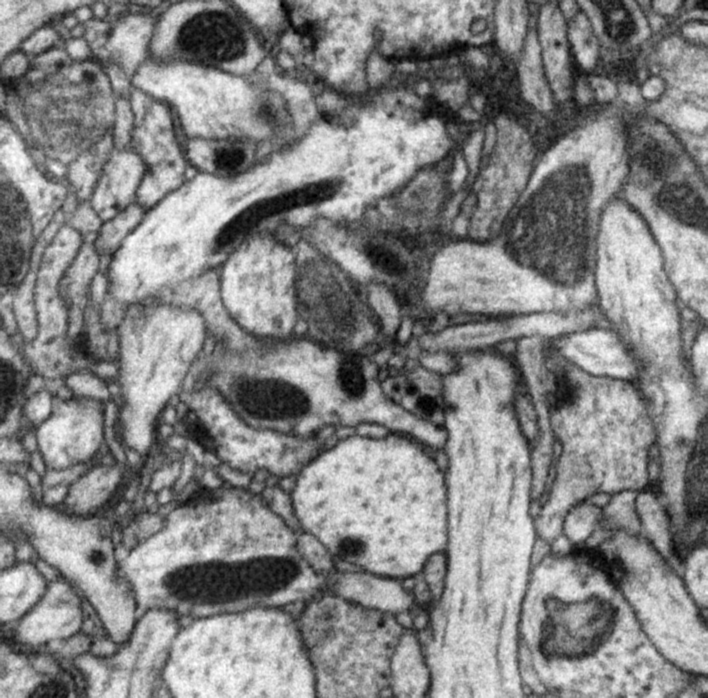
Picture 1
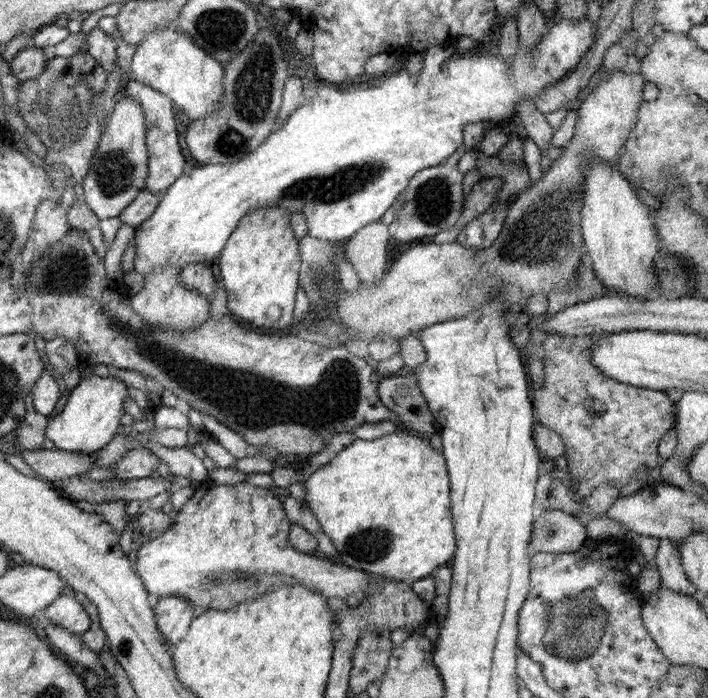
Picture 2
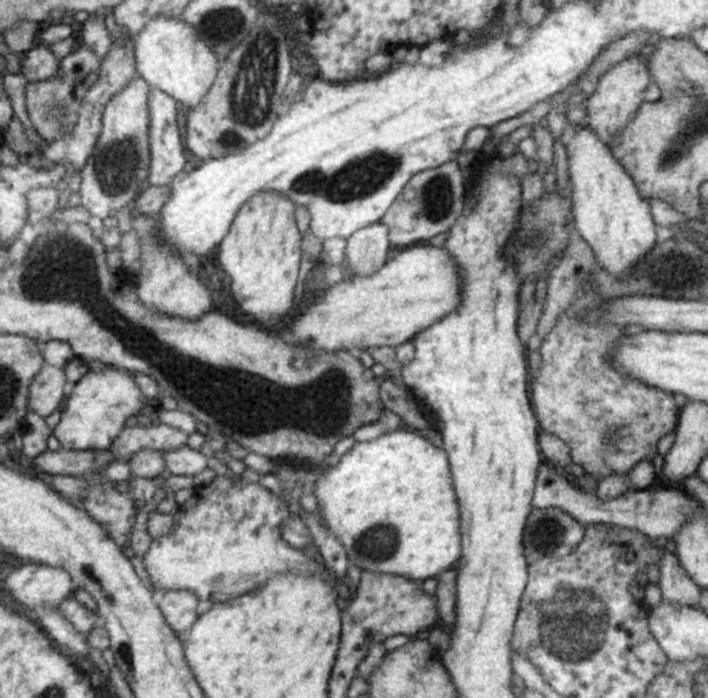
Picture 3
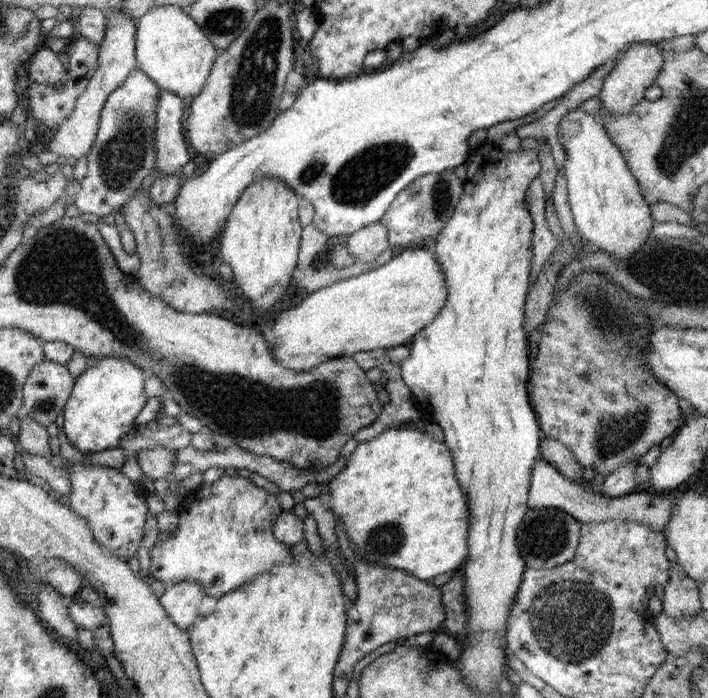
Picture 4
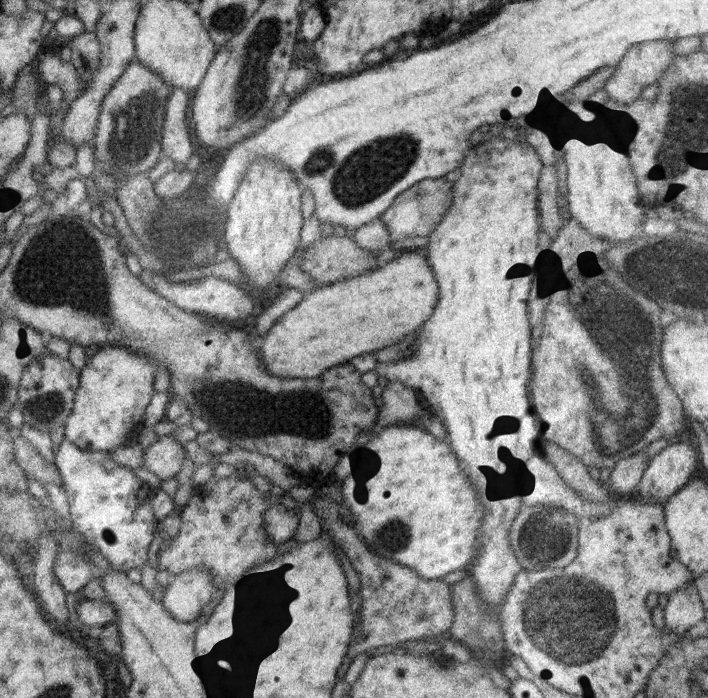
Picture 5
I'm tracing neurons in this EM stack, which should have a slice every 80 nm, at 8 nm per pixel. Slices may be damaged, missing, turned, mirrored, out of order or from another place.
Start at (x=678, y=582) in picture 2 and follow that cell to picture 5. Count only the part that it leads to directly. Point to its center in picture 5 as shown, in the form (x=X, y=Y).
(x=684, y=609)

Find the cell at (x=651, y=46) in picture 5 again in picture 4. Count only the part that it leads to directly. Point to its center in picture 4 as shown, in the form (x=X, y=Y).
(x=623, y=89)

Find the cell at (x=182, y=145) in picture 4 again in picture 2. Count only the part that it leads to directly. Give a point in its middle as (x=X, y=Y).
(x=167, y=165)

